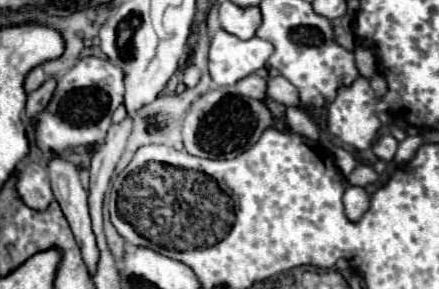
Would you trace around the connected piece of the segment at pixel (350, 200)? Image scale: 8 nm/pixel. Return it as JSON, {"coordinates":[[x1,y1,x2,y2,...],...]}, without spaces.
{"coordinates":[[349,186,345,190,345,196,343,196,343,204,345,204,345,214,351,222,359,222,361,216,367,212,369,208,369,196,363,188,359,186]]}

